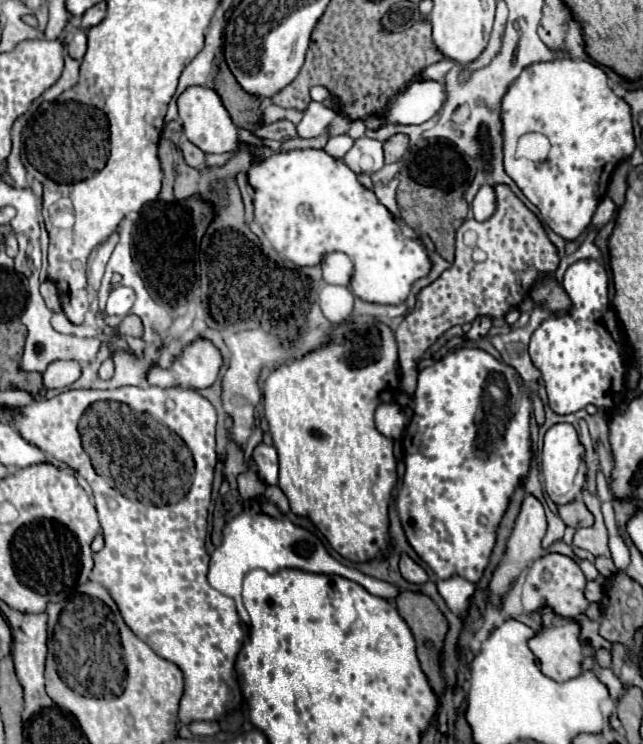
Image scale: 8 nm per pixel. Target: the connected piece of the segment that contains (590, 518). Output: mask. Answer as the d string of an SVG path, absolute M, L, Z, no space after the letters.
M574 499L568 505L558 507L558 515L568 527L592 527L594 525L594 515L588 511L582 499Z

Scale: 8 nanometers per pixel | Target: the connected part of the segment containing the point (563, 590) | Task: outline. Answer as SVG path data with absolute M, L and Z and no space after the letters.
M546 553L544 557L536 559L528 571L522 589L522 605L528 613L536 613L542 605L552 605L558 615L578 617L590 605L590 601L584 595L584 585L586 585L586 577L574 559L558 553Z

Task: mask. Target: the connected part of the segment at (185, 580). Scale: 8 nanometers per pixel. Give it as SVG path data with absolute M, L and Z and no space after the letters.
M120 387L120 389L112 389L112 391L70 389L70 391L62 391L60 395L56 395L52 399L34 401L26 407L18 407L18 409L6 407L4 413L10 415L12 425L20 431L20 435L28 443L36 445L38 449L52 455L60 463L70 465L72 469L76 469L90 483L94 503L96 503L96 511L98 511L98 517L100 517L100 523L102 523L102 535L104 535L104 549L94 553L92 577L116 601L126 625L130 627L130 631L136 637L140 637L156 655L176 663L182 669L186 687L184 687L184 695L180 699L180 711L178 711L180 723L190 725L192 721L218 721L232 707L240 705L242 703L242 693L240 693L240 685L234 677L234 651L238 653L240 641L244 639L244 631L242 631L242 625L240 625L240 617L236 613L236 605L232 601L228 601L224 595L220 595L218 591L214 591L212 587L208 587L208 583L206 583L210 557L206 553L204 539L206 539L206 523L208 523L206 519L208 519L214 467L218 463L216 439L214 439L214 433L216 433L216 409L214 409L214 405L194 389L180 389L180 387L172 387L172 389L162 389L162 387L148 387L148 389L144 389L144 387Z

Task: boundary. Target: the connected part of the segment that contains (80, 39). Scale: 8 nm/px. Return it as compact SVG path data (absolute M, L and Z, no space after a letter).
M78 29L70 37L70 41L68 41L68 53L70 53L70 57L74 57L78 61L84 57L84 53L86 53L86 35L84 35L82 29Z

